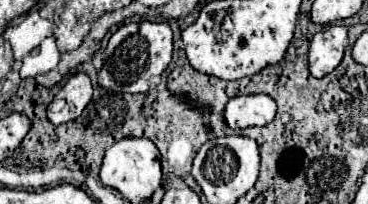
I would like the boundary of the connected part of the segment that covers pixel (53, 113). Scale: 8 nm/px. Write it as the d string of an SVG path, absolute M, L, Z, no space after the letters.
M86 73L72 75L48 105L48 119L54 125L74 121L92 99L92 83Z

